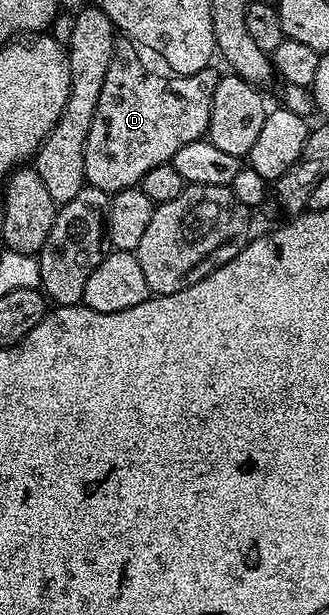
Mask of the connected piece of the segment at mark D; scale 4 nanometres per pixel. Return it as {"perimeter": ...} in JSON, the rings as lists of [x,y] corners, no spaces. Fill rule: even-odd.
{"perimeter":[[[116,41],[115,55],[109,64],[109,72],[105,72],[105,84],[101,84],[97,112],[93,112],[93,124],[89,124],[89,136],[85,144],[85,182],[86,185],[101,188],[108,196],[118,190],[138,187],[149,168],[157,168],[161,164],[171,162],[175,153],[185,148],[185,144],[193,144],[206,135],[213,92],[220,79],[220,75],[214,74],[214,69],[211,68],[196,74],[162,78],[159,74],[150,74],[143,67],[138,52],[140,53],[134,41]]]}

